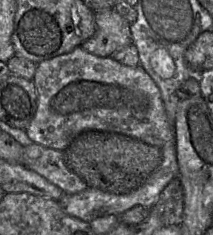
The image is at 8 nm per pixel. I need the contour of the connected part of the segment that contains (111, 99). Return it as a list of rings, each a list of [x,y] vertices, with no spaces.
[[[80,46],[69,53],[62,54],[38,63],[33,81],[38,95],[37,109],[29,127],[26,129],[26,133],[34,143],[48,148],[64,151],[78,135],[86,131],[106,131],[119,133],[159,148],[162,148],[166,142],[174,138],[174,128],[167,118],[160,90],[140,64],[137,66],[126,66],[120,62],[117,62],[110,56],[99,57],[90,54],[83,50]]]

